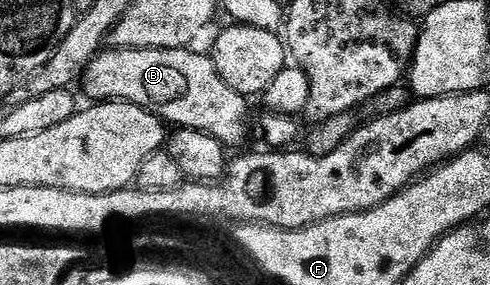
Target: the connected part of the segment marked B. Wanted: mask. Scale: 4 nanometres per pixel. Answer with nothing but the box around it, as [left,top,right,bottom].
[80,48,250,148]

